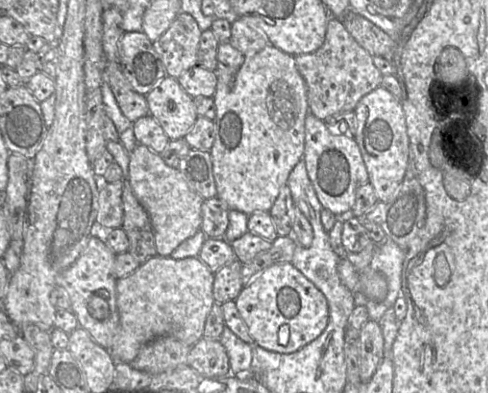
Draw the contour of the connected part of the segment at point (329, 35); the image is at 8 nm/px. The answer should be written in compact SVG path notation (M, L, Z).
M336 17L327 22L323 45L313 53L295 56L295 62L307 86L309 112L323 121L335 114L354 111L362 97L381 86L383 78L373 56L355 41L342 20Z

